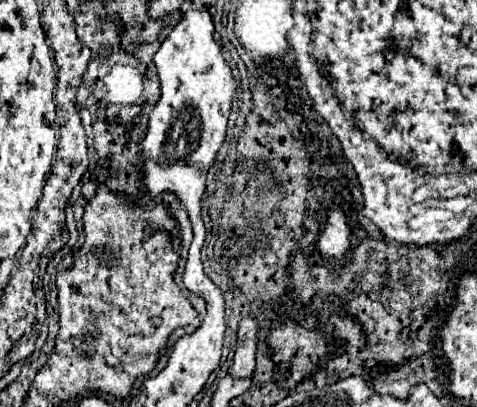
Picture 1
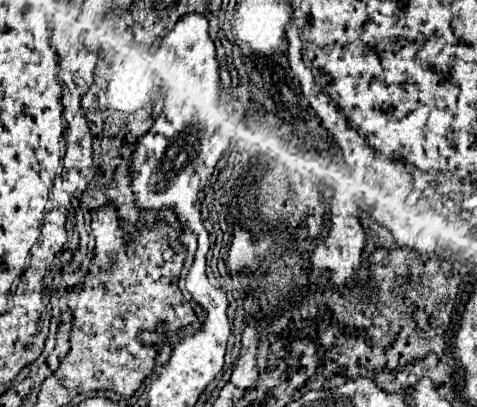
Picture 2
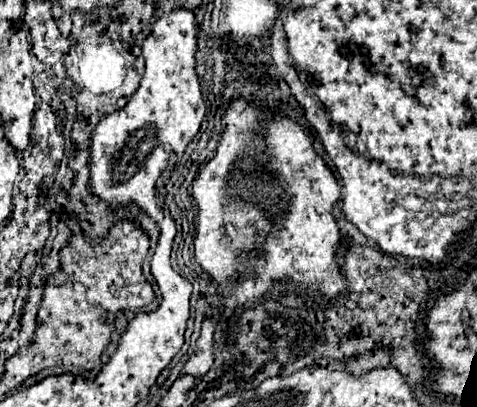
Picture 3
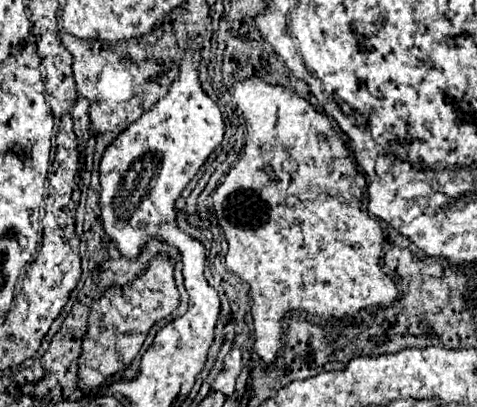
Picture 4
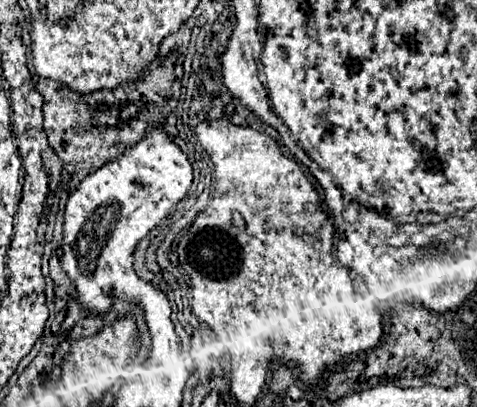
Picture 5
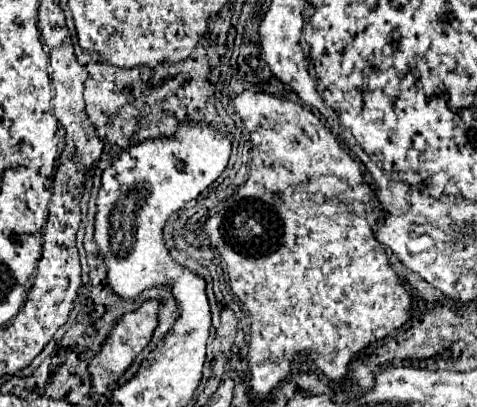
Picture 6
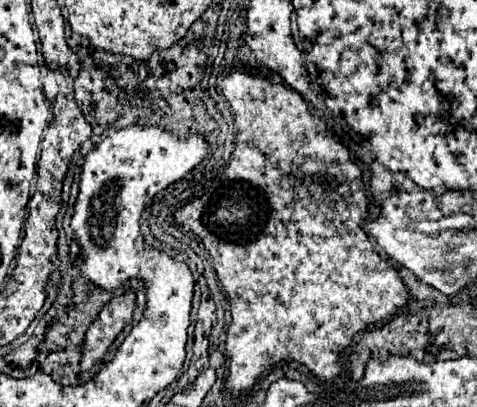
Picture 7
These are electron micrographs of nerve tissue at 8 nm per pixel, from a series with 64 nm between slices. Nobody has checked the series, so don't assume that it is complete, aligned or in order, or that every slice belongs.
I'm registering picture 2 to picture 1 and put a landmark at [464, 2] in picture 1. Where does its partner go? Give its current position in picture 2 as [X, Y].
[459, 0]

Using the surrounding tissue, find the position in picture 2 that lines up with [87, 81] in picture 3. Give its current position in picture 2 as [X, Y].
[115, 103]

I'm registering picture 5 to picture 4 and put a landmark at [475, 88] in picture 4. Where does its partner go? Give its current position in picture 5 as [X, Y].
[444, 134]

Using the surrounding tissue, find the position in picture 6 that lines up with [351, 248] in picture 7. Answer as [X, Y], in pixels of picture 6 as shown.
[366, 263]

